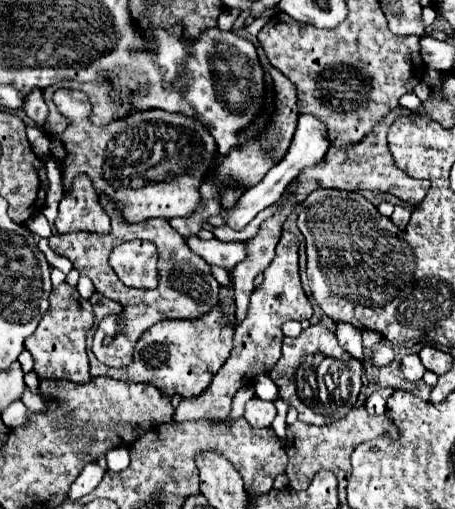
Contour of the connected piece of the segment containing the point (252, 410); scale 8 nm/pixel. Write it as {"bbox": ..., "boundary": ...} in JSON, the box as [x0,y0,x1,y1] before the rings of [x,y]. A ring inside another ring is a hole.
{"bbox":[244,398,276,428],"boundary":[[[250,398],[246,402],[246,412],[244,418],[248,420],[248,424],[256,426],[256,428],[270,428],[274,418],[276,418],[276,406],[272,402],[260,400],[260,398]]]}

